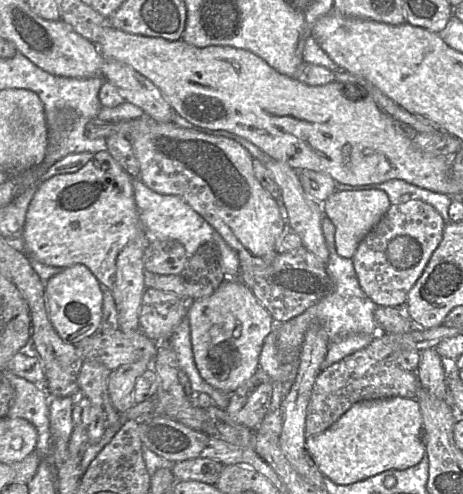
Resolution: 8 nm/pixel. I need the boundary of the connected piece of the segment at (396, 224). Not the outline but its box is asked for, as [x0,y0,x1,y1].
[352,200,446,308]

